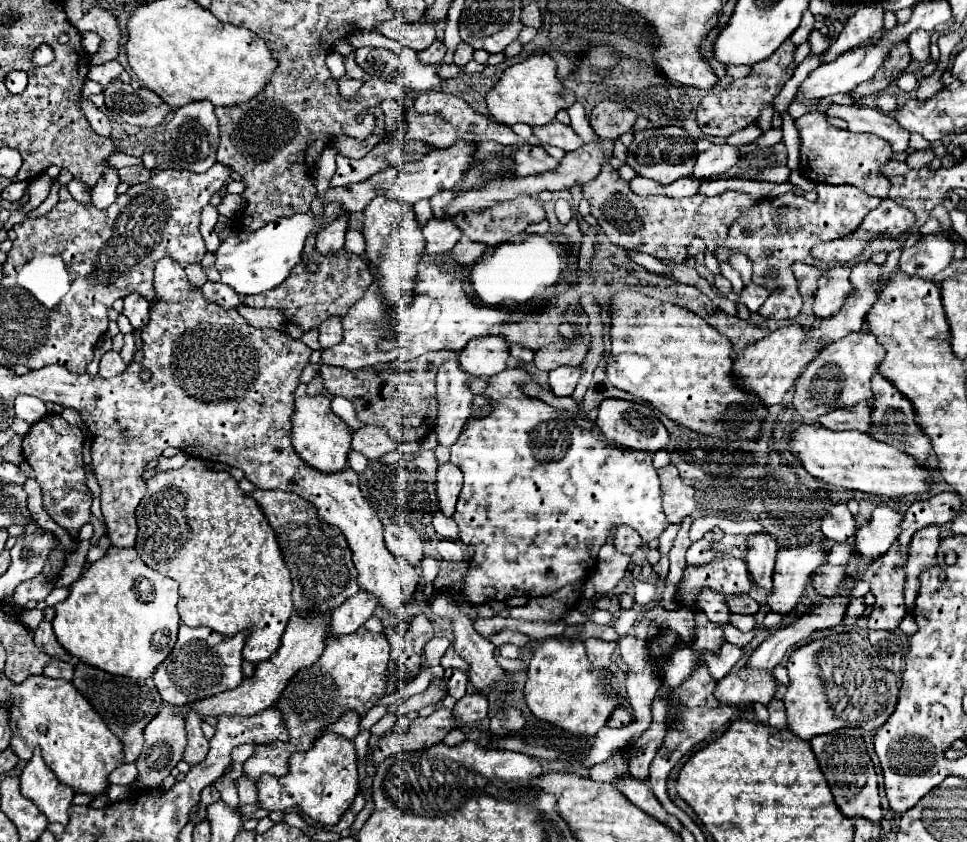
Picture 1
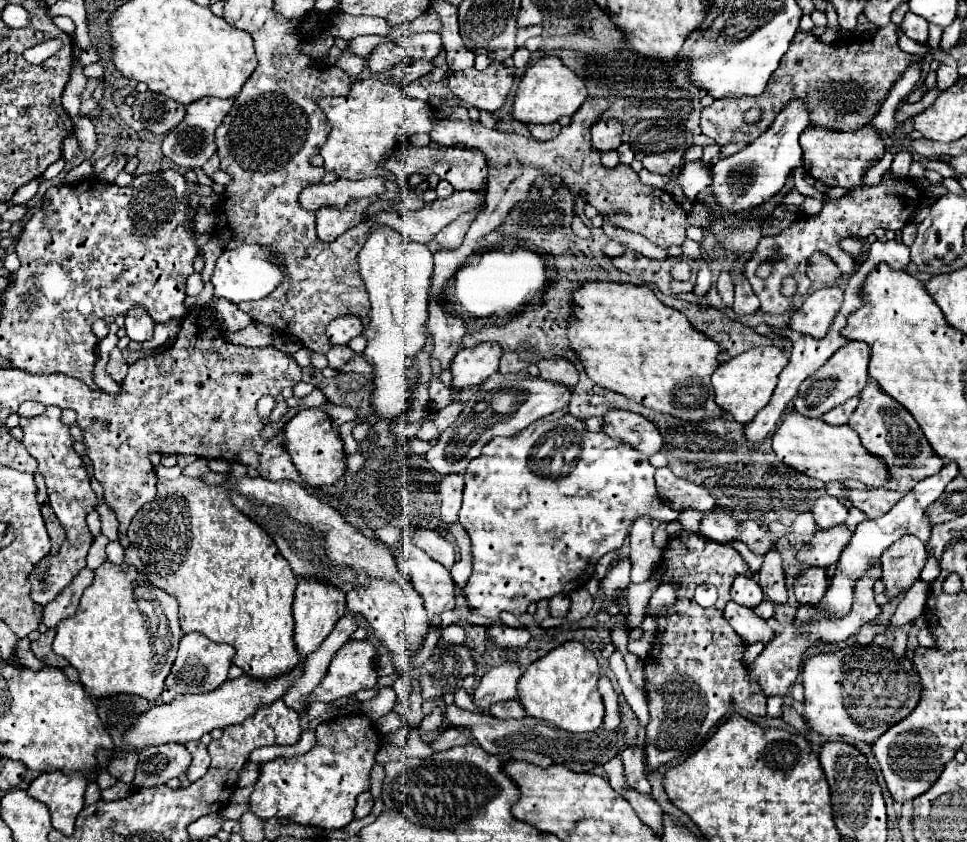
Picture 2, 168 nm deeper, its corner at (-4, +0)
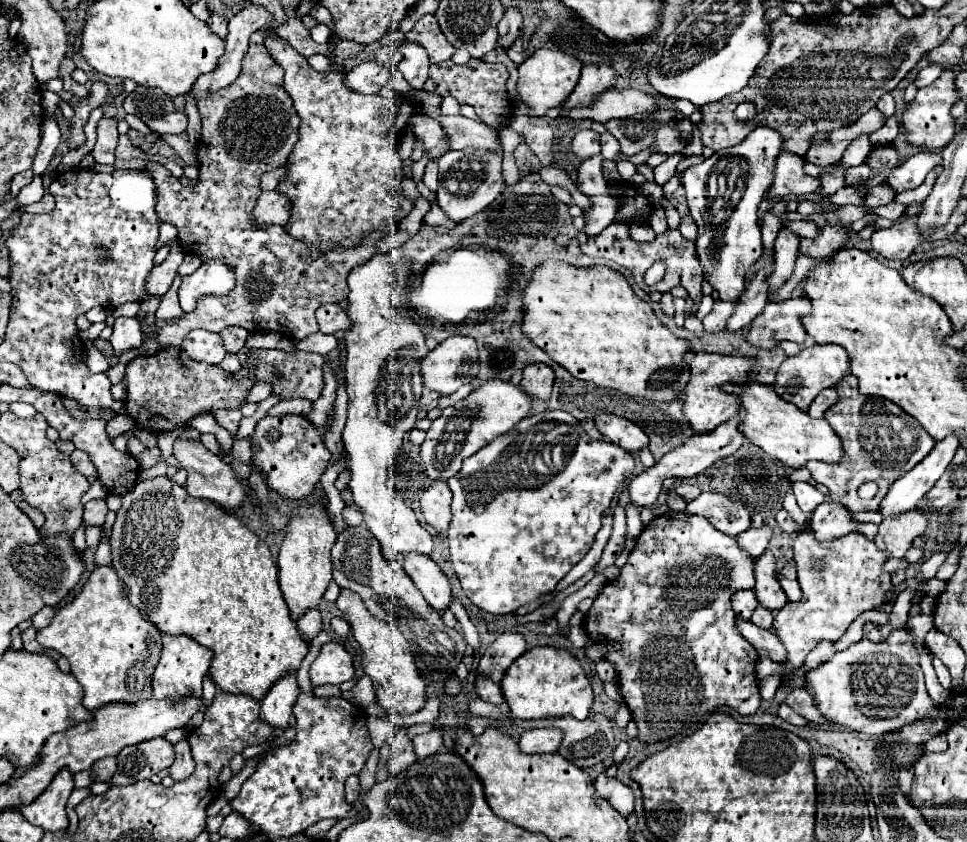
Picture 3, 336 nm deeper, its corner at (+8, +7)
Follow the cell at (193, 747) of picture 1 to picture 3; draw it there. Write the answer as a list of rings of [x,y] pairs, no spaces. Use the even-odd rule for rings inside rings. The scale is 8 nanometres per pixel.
[[[183,739],[179,743],[173,745],[175,749],[175,763],[169,767],[169,775],[173,777],[173,781],[181,781],[181,779],[187,779],[193,771],[195,771],[195,761],[191,757],[191,749],[189,749],[189,743]]]

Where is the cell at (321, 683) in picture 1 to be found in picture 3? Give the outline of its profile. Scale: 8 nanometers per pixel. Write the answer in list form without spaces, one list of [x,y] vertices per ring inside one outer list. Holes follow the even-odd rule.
[[[329,641],[321,645],[319,655],[311,663],[309,675],[313,685],[341,685],[345,681],[351,681],[355,675],[353,657],[341,643]]]

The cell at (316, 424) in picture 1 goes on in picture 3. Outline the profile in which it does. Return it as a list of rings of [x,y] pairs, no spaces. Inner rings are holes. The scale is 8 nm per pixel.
[[[267,415],[265,419],[261,419],[251,435],[251,451],[251,463],[265,475],[267,487],[291,501],[311,495],[315,483],[321,479],[329,465],[329,459],[333,457],[323,445],[319,429],[315,429],[301,415]]]

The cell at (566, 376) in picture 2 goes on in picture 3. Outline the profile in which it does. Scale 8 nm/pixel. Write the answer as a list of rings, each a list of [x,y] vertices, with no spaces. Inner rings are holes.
[[[537,363],[537,365],[527,365],[523,369],[523,379],[521,379],[521,389],[533,397],[533,399],[541,399],[541,401],[549,401],[551,397],[551,389],[553,389],[553,381],[555,381],[555,373],[551,367]]]

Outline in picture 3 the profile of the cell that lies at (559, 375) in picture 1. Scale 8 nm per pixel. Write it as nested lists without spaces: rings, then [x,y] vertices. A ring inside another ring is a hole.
[[[483,381],[481,387],[467,399],[445,407],[441,417],[431,423],[427,439],[421,445],[421,459],[425,463],[425,473],[429,479],[447,481],[455,477],[465,457],[477,453],[481,447],[491,443],[495,437],[511,431],[523,417],[527,417],[531,401],[531,397],[525,397],[525,393],[521,393],[519,385],[513,385],[509,381]]]

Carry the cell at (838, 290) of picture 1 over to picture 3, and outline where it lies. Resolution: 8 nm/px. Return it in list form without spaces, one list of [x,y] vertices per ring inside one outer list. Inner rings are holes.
[[[805,297],[767,303],[763,313],[753,319],[747,341],[759,349],[773,349],[781,341],[803,343],[807,333],[801,325],[801,315],[809,313],[809,309],[811,305]]]

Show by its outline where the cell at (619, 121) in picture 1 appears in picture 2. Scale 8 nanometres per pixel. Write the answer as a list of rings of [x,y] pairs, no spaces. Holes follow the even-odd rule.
[[[615,118],[611,120],[597,120],[591,126],[591,136],[593,136],[593,148],[599,152],[605,150],[615,150],[621,146],[621,136],[623,136],[623,124],[617,122]]]

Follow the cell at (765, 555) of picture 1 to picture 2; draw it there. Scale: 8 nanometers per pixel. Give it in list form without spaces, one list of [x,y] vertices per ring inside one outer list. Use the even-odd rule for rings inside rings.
[[[769,550],[765,554],[763,566],[757,572],[757,582],[771,602],[775,602],[775,604],[787,602],[785,572],[783,572],[783,562],[781,562],[781,556],[777,550]]]

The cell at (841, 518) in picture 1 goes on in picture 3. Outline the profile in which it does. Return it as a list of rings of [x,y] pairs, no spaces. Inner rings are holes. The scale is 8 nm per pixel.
[[[803,481],[793,483],[793,493],[795,493],[795,497],[797,497],[799,509],[801,509],[803,513],[807,513],[807,515],[811,515],[813,509],[815,509],[819,503],[823,503],[823,499],[825,499],[825,495],[823,495],[821,491],[817,491],[817,487],[815,487],[813,483],[803,483]]]

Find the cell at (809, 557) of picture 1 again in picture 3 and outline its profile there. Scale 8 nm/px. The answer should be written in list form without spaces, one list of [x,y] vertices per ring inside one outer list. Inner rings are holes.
[[[839,501],[819,505],[811,515],[811,529],[815,531],[815,537],[819,541],[829,541],[829,537],[841,537],[853,531],[863,533],[867,539],[873,539],[877,535],[875,523],[855,521],[847,507]]]

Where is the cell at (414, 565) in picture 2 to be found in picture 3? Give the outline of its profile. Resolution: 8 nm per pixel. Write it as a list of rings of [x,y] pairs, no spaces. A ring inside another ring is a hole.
[[[413,553],[413,557],[405,557],[405,561],[401,565],[433,609],[437,609],[437,611],[449,609],[449,605],[451,605],[449,581],[447,581],[445,573],[437,567],[437,563],[431,561],[429,555]]]

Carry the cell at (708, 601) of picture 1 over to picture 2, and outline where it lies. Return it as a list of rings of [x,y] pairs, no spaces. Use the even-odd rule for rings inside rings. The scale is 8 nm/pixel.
[[[727,602],[725,618],[733,626],[733,630],[745,640],[745,644],[755,644],[755,642],[767,644],[775,636],[775,632],[767,626],[763,618],[755,616],[751,608],[739,606],[735,602]]]

